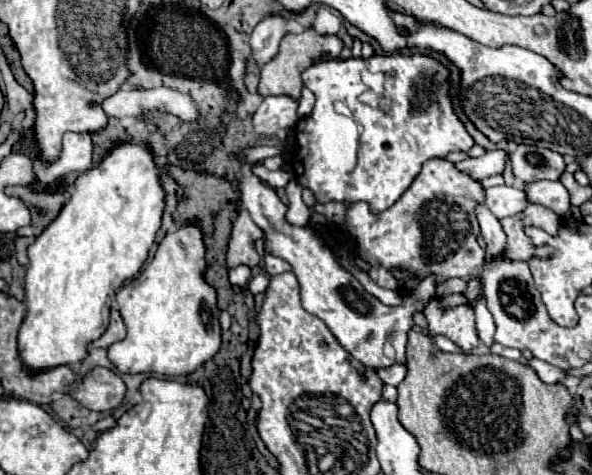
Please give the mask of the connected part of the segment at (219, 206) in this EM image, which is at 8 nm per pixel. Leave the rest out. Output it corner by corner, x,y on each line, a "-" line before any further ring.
168,165
166,167
168,175
184,189
182,199
176,207
174,217
184,223
194,223
202,229
204,235
204,245
206,245
206,273
204,279
208,285
216,289
218,295
218,309
224,311
232,303
232,285
228,281
228,267
226,267
226,247
230,241
230,231
232,231
232,221
236,219
236,201
240,199
238,189
234,189
226,179
218,179
216,175
208,173
194,173
194,171
182,171
180,167

